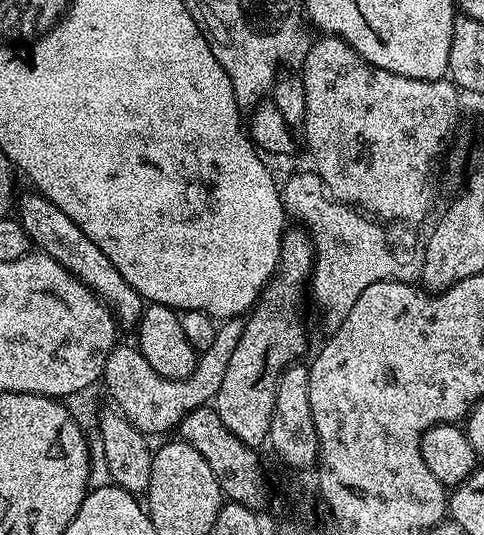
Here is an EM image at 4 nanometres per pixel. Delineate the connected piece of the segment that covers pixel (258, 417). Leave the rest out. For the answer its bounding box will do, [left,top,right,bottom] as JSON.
[214,228,316,448]

